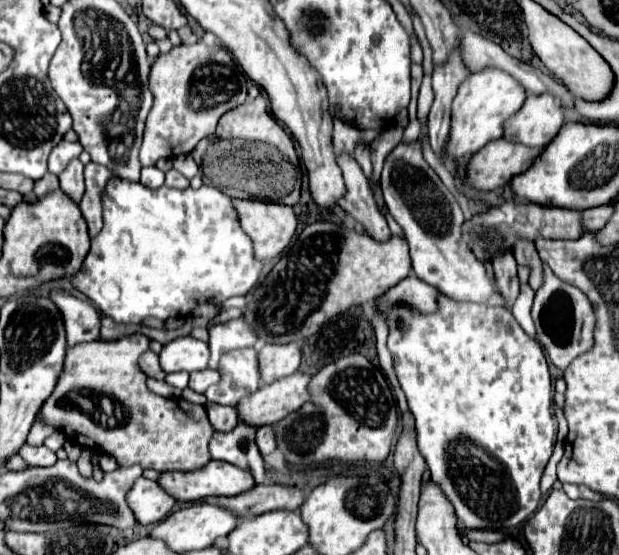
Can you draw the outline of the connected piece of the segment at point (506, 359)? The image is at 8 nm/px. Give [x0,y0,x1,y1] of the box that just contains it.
[387,295,555,531]

